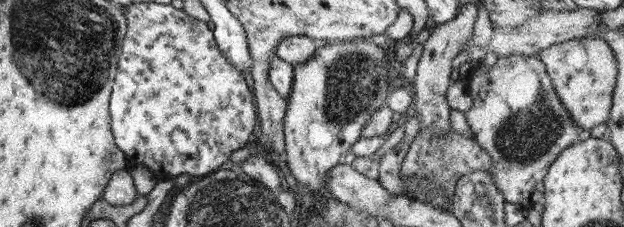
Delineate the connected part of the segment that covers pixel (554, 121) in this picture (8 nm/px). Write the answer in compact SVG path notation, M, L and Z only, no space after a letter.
M507 55L498 56L485 70L474 67L467 80L466 92L472 100L469 110L464 112L470 134L475 142L487 152L494 167L490 177L501 192L504 202L523 204L529 209L535 203L544 202L543 177L548 166L561 153L577 140L580 129L575 127L563 104L554 91L544 64L537 56Z

